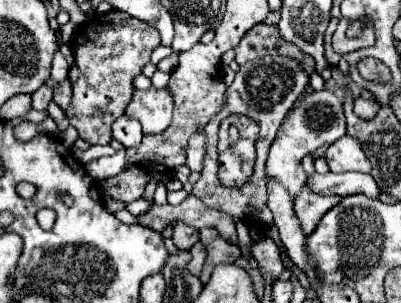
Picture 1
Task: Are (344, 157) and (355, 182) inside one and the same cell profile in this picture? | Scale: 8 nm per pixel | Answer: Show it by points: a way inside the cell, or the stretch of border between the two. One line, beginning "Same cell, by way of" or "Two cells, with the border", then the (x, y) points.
Two cells, with the border (330, 171), (334, 172), (335, 174), (342, 174), (345, 172), (352, 171), (371, 173)

